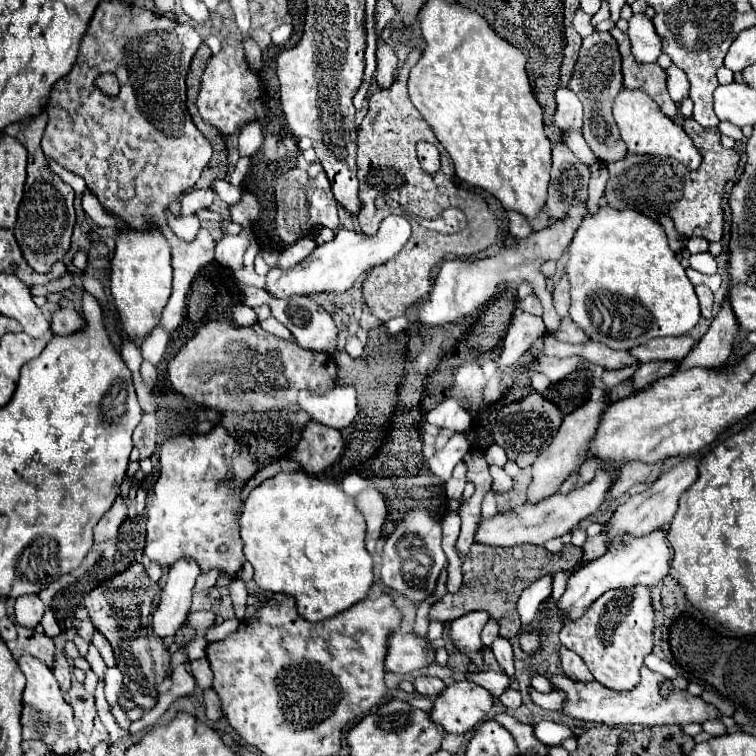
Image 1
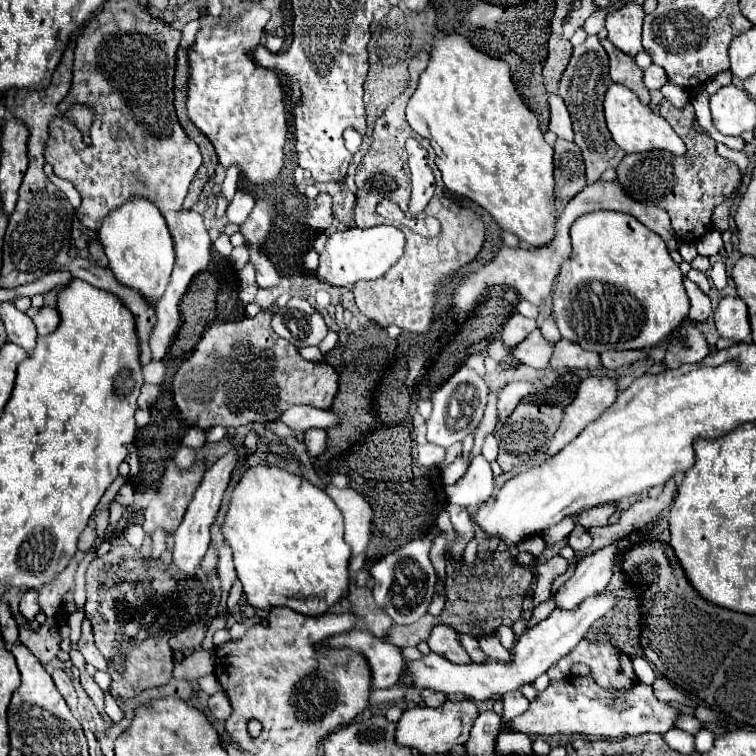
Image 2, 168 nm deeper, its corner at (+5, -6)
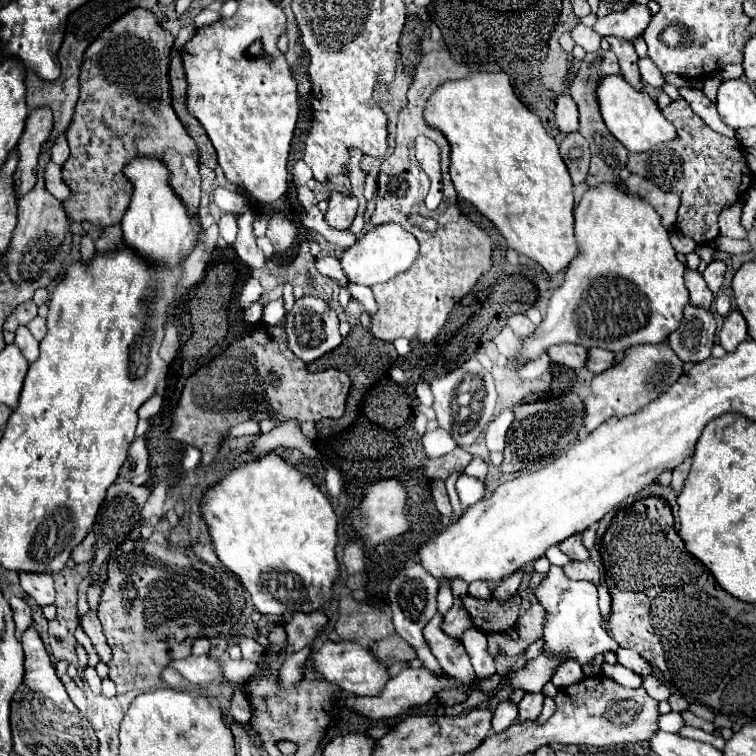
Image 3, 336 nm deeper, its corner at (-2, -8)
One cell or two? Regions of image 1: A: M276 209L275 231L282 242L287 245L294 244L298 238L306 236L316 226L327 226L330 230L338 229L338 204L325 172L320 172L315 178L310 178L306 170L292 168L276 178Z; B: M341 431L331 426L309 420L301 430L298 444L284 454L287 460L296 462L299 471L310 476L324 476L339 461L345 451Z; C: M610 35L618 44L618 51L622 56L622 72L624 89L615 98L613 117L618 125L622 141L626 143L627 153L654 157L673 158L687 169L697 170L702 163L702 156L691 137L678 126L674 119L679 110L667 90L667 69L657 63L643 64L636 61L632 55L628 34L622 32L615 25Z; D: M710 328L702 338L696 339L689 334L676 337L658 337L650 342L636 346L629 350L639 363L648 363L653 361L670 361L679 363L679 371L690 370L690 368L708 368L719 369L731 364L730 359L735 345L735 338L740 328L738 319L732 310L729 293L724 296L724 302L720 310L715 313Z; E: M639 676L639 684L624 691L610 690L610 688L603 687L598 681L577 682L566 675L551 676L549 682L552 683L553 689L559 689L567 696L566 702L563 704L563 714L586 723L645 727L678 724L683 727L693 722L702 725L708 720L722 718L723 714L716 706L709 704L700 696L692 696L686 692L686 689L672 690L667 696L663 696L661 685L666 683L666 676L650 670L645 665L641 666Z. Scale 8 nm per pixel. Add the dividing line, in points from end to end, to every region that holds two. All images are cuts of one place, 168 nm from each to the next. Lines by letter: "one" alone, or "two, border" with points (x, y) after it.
A: one
B: one
C: two, border (624, 87), (641, 89), (673, 121)
D: two, border (699, 339), (690, 351), (679, 363)
E: one

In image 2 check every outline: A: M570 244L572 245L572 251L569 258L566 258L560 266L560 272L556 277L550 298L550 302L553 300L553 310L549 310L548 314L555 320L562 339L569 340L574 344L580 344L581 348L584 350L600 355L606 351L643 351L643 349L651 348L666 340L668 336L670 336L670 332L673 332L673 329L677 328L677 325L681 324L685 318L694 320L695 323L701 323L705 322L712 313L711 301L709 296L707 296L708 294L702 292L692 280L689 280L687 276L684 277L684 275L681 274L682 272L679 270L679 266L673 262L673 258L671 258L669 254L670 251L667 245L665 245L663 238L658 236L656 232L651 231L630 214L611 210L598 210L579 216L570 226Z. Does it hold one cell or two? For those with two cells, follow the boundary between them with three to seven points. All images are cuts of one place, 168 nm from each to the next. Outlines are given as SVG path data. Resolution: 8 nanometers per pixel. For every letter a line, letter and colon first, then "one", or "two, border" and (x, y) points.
A: two, border (683, 276), (682, 286), (689, 301), (688, 317)

